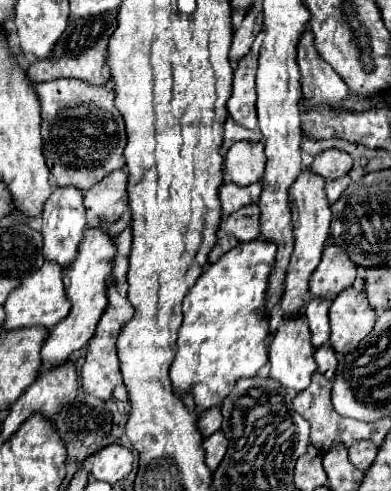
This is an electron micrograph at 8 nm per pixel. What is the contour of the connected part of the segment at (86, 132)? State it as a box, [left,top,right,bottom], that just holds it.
[35,80,125,192]

